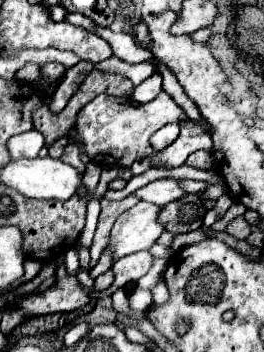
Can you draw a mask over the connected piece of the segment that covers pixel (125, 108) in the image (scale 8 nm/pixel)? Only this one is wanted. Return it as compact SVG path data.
M164 91L150 103L144 103L138 107L132 107L130 103L126 103L126 99L102 93L78 111L76 129L80 133L80 141L84 143L88 157L92 161L102 159L102 163L96 163L96 165L104 169L112 169L124 163L124 159L126 159L126 167L130 167L134 161L148 157L152 153L152 147L148 143L150 135L154 135L160 127L168 123L180 123L184 119L186 119L184 111Z

